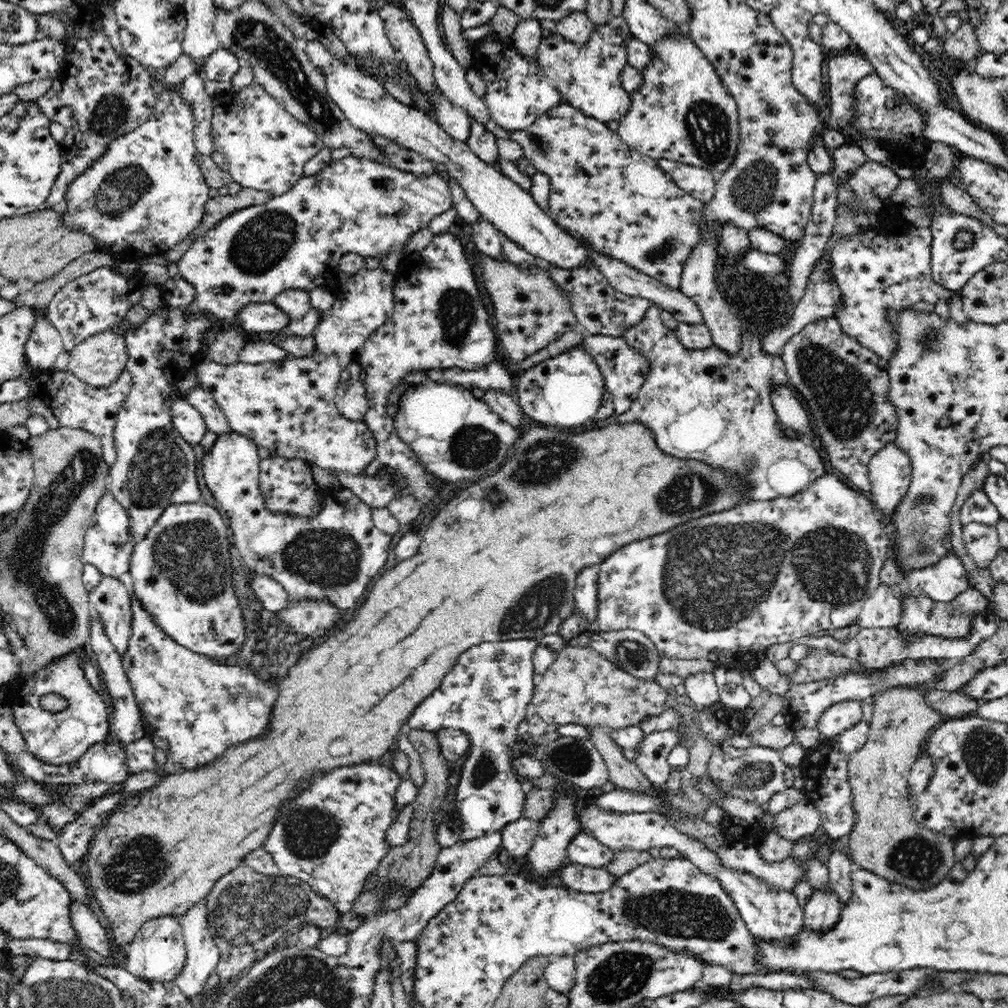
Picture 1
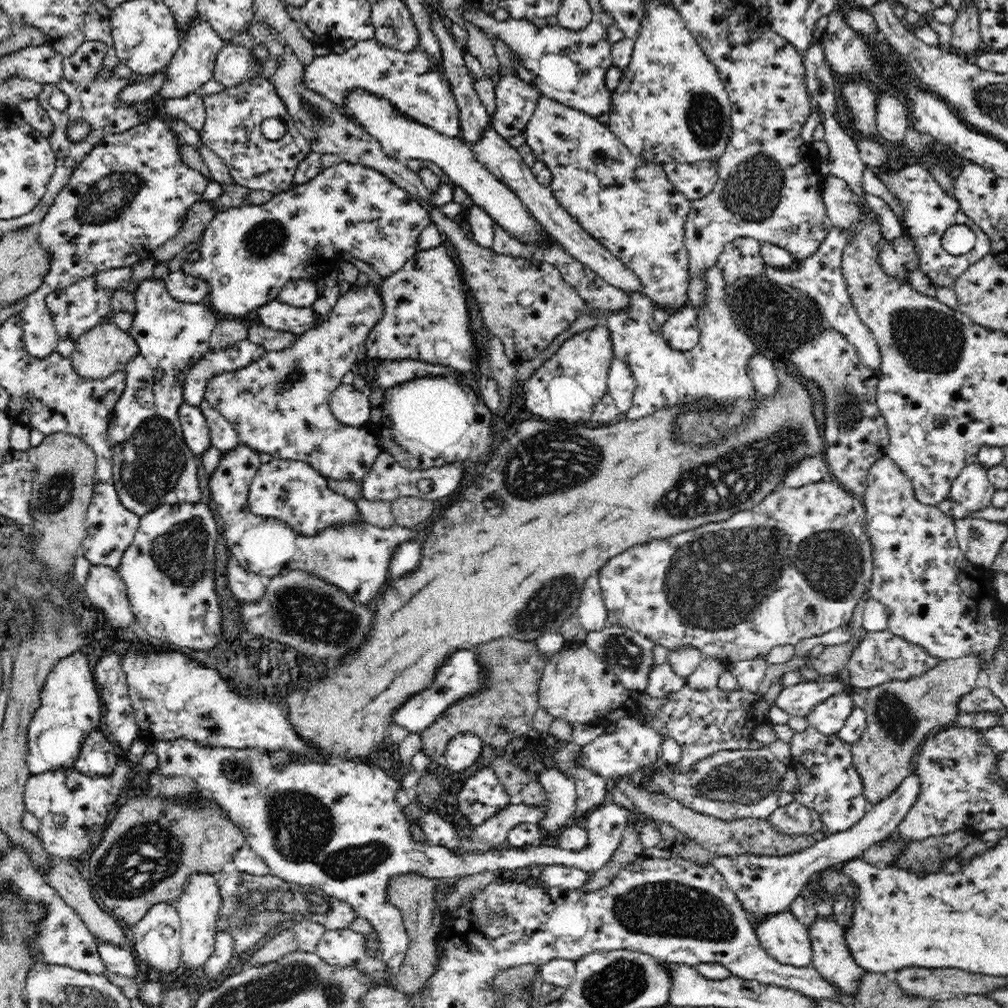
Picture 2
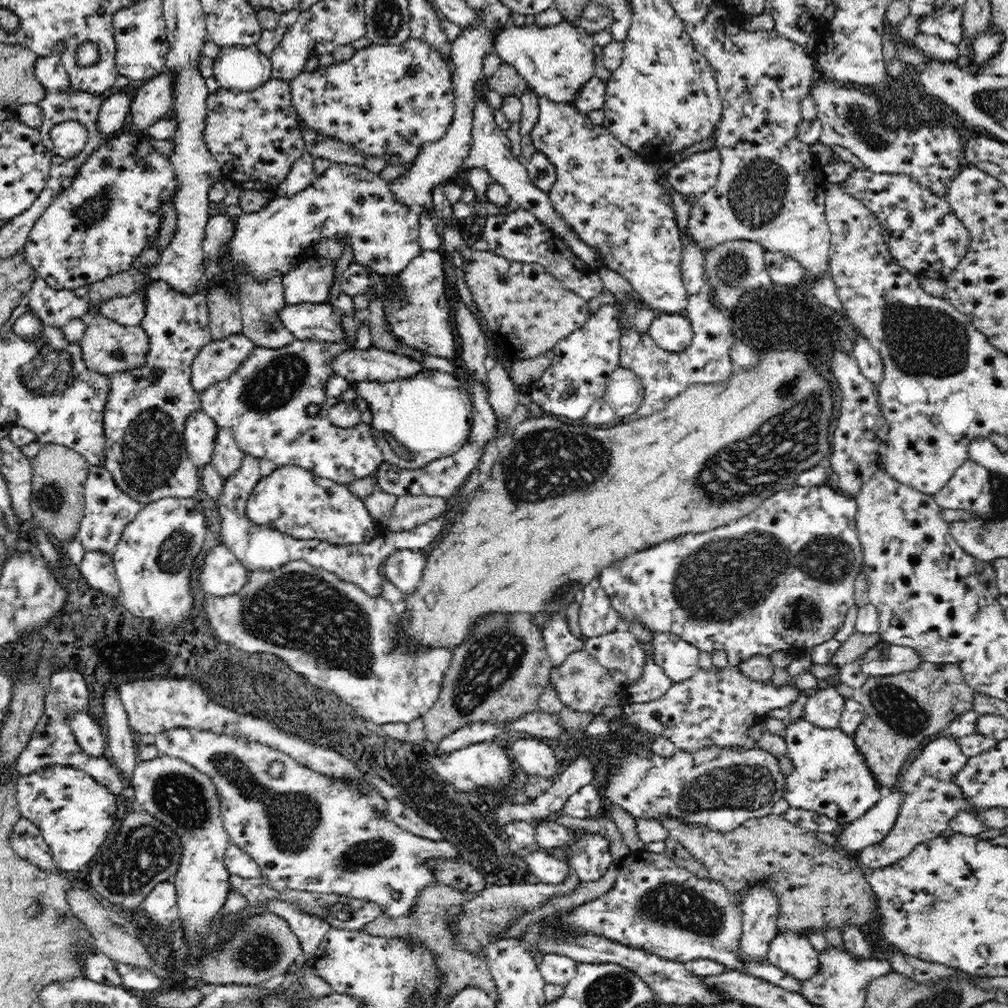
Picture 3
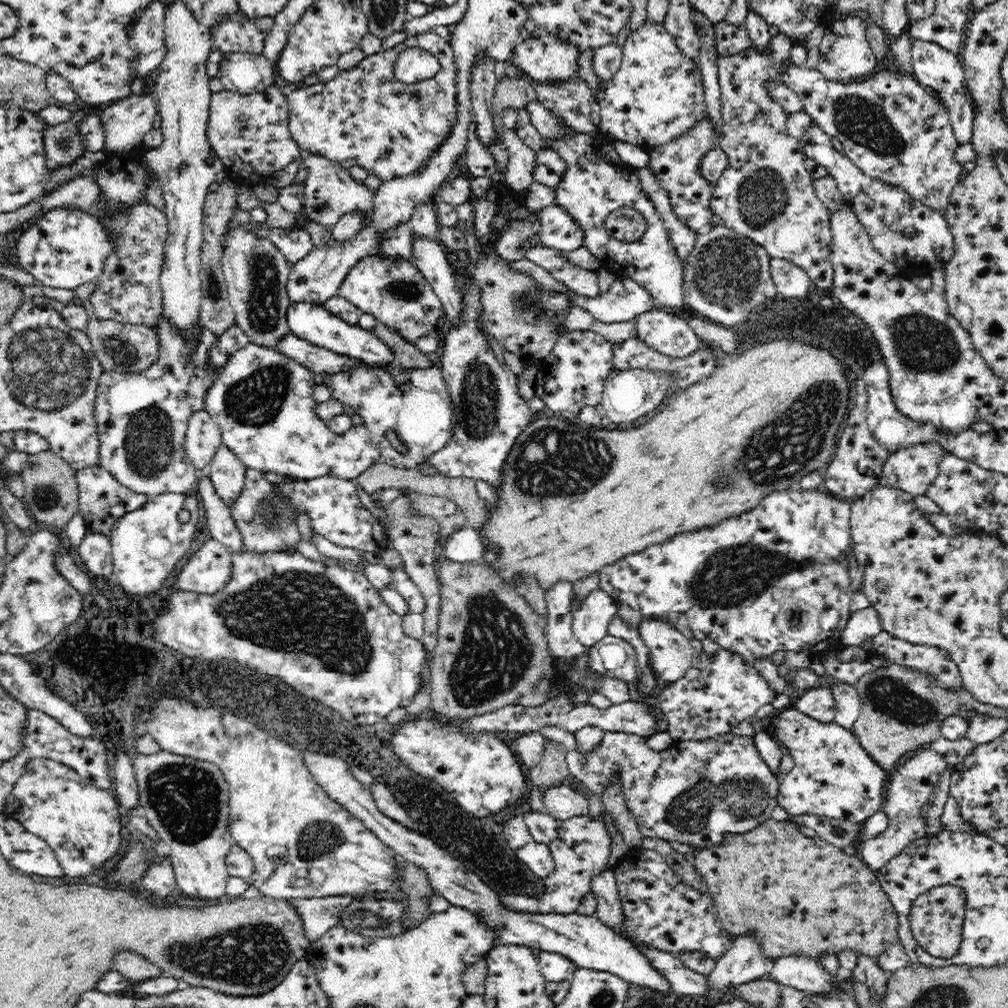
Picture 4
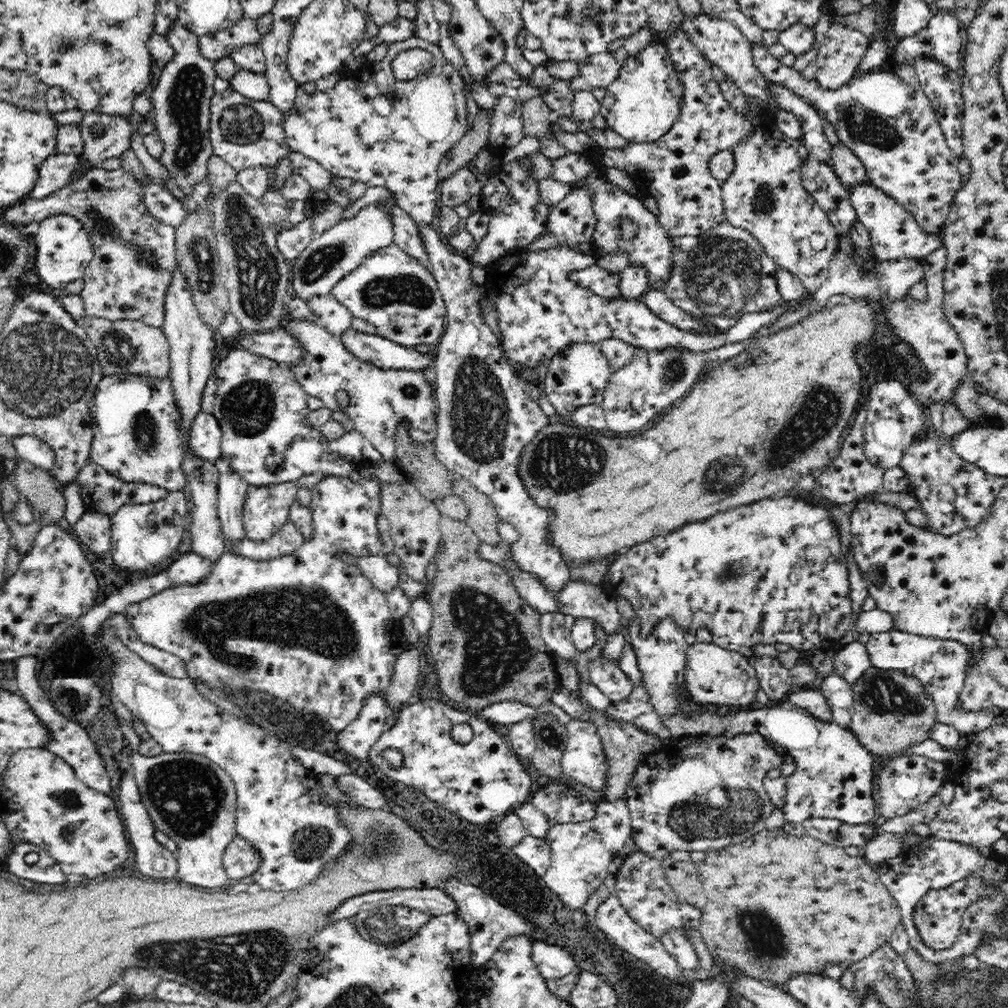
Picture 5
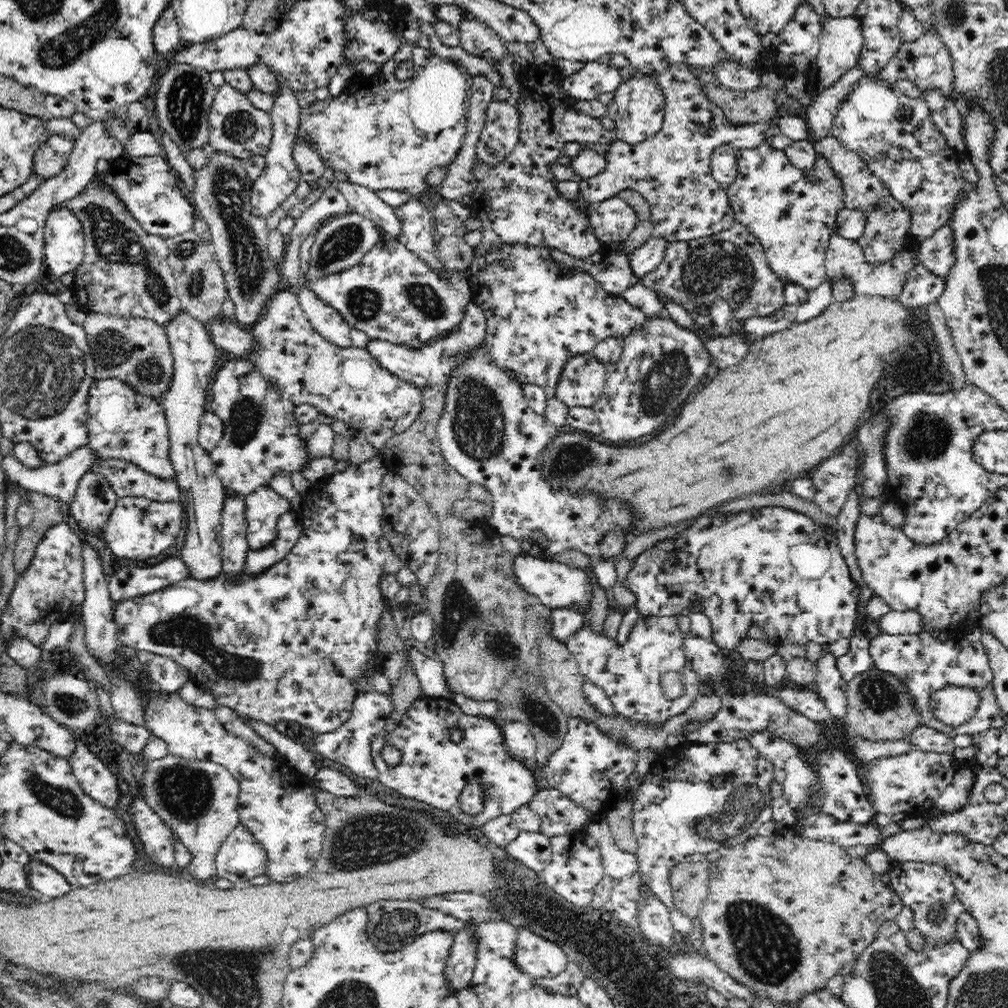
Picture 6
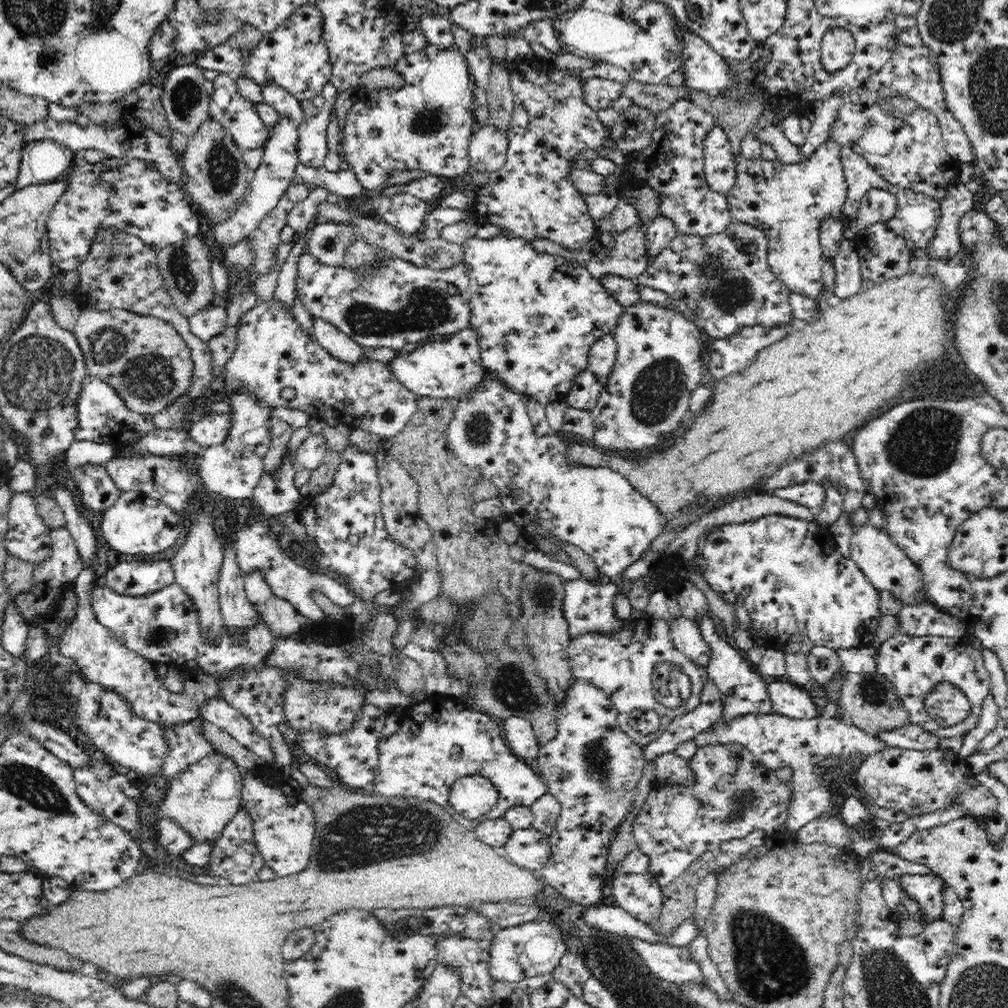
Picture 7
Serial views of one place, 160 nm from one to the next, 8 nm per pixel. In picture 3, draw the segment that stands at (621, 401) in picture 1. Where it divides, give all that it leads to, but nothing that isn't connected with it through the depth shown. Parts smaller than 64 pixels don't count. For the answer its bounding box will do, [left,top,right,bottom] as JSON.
[603,367,644,420]

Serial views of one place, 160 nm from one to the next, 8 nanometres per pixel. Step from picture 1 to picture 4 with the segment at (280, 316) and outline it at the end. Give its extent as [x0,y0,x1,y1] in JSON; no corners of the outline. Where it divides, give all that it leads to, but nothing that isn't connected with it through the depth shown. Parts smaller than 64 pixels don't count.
[287,302,400,367]

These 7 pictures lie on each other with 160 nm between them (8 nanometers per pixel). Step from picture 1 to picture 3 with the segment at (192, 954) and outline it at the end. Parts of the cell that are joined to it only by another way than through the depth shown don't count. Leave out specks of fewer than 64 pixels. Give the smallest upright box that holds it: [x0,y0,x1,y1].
[130,755,231,942]

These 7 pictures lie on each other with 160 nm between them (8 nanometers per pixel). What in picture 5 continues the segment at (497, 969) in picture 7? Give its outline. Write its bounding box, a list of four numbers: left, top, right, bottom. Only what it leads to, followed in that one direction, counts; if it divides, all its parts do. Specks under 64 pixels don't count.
[531,940,578,981]

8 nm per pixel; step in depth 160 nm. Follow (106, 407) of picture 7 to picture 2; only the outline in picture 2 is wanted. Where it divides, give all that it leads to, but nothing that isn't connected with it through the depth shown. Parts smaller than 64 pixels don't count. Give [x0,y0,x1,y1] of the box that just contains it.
[107,277,219,517]

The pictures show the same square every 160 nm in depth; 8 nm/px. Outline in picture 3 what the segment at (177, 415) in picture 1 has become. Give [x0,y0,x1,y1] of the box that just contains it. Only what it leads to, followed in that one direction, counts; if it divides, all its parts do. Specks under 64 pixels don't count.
[184,411,219,469]

